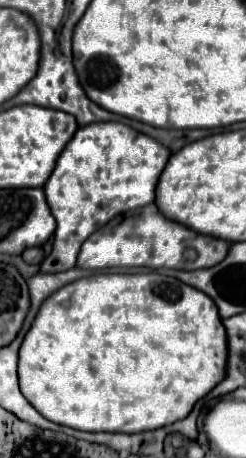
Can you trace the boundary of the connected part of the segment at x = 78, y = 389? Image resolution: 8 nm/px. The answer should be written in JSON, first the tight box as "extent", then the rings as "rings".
{"extent":[19,272,227,432],"rings":[[[157,272],[149,274],[93,274],[87,278],[79,278],[55,294],[51,294],[31,330],[27,332],[21,350],[19,350],[19,386],[23,396],[35,404],[35,410],[43,414],[47,420],[69,426],[75,430],[85,432],[145,432],[151,428],[163,428],[167,424],[173,424],[177,420],[183,420],[189,416],[193,406],[209,394],[225,376],[227,372],[227,334],[219,316],[219,310],[215,308],[215,302],[205,294],[197,292],[197,288],[191,288],[189,284],[183,284],[177,278],[169,278]]]}

